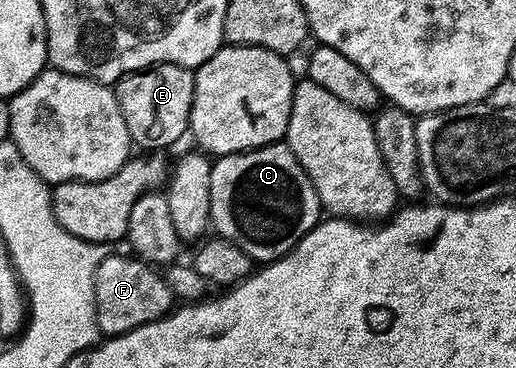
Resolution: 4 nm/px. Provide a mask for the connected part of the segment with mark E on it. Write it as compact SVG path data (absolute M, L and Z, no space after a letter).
M154 65L151 69L139 69L115 82L114 92L133 146L140 148L141 145L144 151L164 151L160 149L174 144L183 133L189 132L188 120L194 99L193 70L181 65Z

